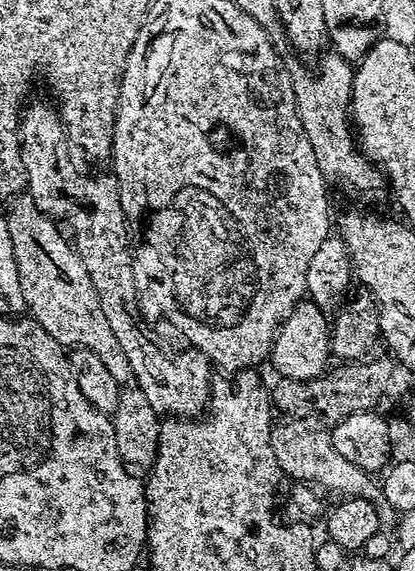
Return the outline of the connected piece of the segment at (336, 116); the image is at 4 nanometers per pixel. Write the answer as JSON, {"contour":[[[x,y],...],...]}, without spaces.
{"contour":[[[330,53],[329,63],[315,74],[298,57],[286,59],[285,65],[293,84],[295,103],[299,119],[309,144],[313,148],[313,161],[325,182],[337,182],[361,194],[371,202],[377,202],[387,193],[386,175],[370,157],[359,151],[359,146],[351,127],[350,105],[354,86],[354,67],[339,54]]]}

